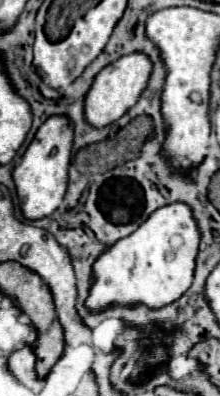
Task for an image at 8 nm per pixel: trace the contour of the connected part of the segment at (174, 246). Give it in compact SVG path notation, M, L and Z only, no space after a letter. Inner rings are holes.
M183 201L159 207L135 233L129 237L119 239L113 247L109 247L93 265L93 285L89 291L89 297L85 301L91 309L103 309L113 303L145 303L149 307L163 307L171 301L179 299L193 281L195 273L195 257L199 253L199 225L195 225L195 217L191 213L191 207Z

